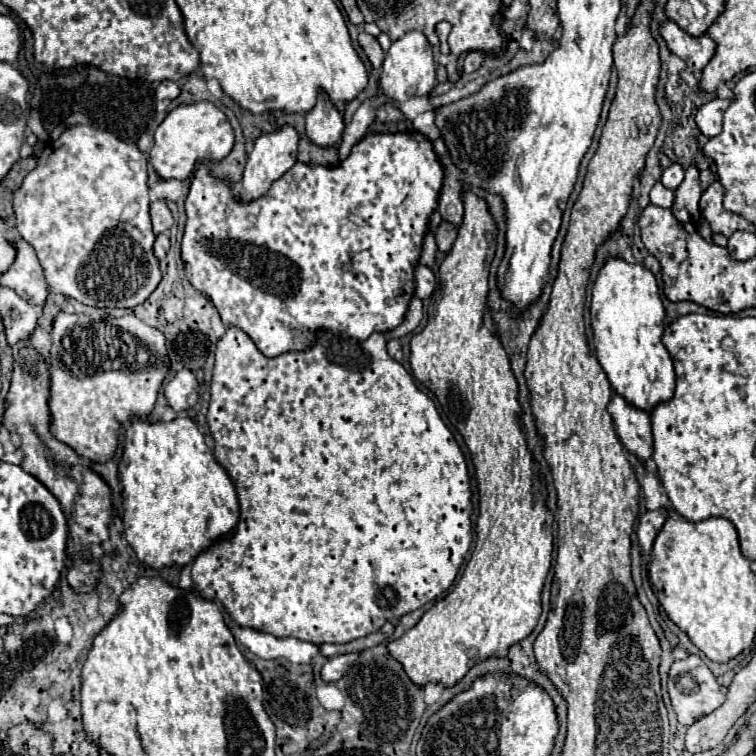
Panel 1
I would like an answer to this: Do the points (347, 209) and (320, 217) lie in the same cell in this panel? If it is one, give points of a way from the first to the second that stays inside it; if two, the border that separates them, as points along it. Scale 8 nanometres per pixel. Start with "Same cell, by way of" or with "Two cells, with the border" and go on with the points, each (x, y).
Same cell, by way of (333, 211)

